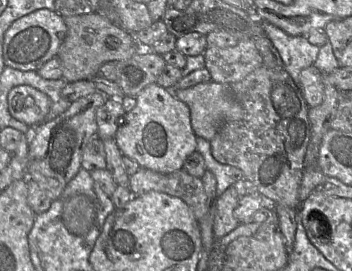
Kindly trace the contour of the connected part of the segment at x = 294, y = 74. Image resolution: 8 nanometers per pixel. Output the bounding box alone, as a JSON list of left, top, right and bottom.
[262,21,319,94]

